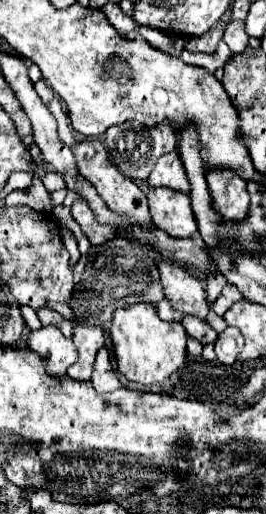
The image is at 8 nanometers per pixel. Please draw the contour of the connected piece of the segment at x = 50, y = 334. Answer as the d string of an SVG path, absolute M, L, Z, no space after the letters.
M56 325L32 331L26 345L30 351L46 357L46 367L52 375L64 375L66 369L76 361L76 347L72 339L66 339Z

